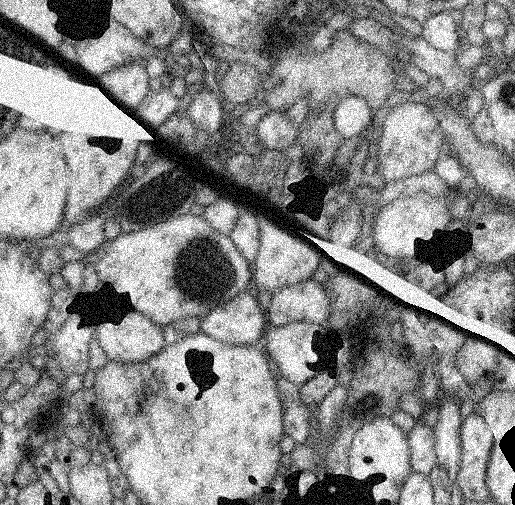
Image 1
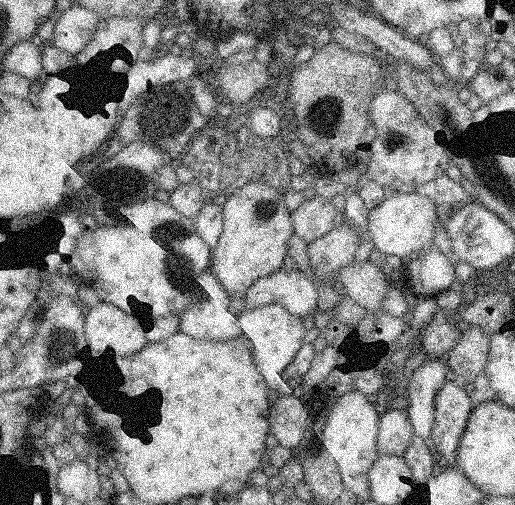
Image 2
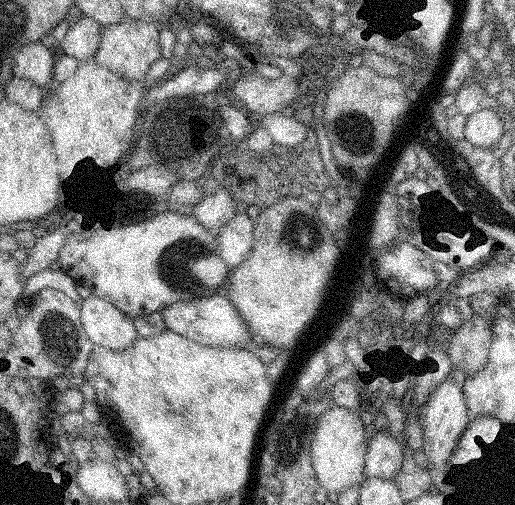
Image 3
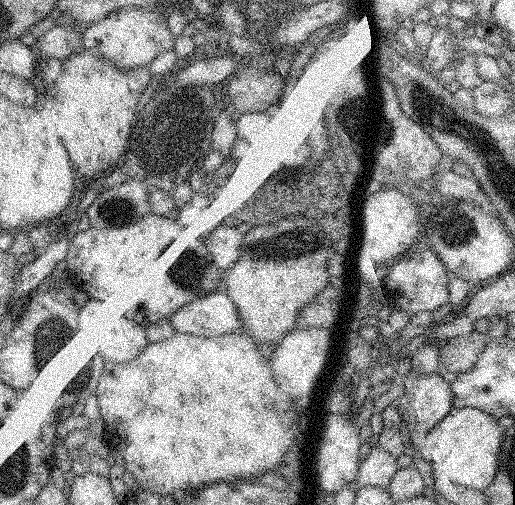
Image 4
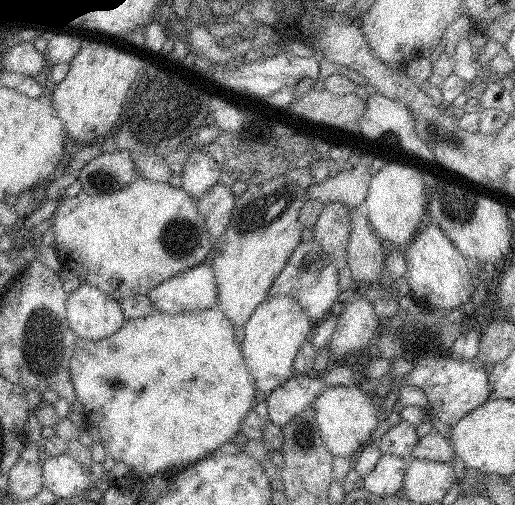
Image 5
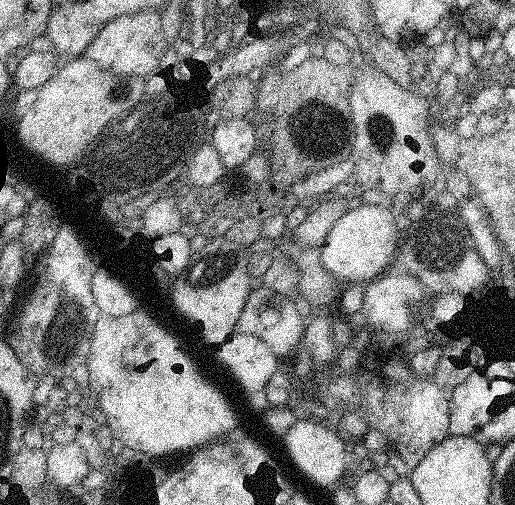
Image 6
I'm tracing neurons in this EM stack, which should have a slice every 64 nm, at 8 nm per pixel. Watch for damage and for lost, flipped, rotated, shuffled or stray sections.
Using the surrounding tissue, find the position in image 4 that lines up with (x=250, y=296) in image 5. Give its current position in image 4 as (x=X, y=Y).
(x=274, y=323)

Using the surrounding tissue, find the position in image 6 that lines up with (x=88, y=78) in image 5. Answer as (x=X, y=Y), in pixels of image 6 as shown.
(x=60, y=108)

